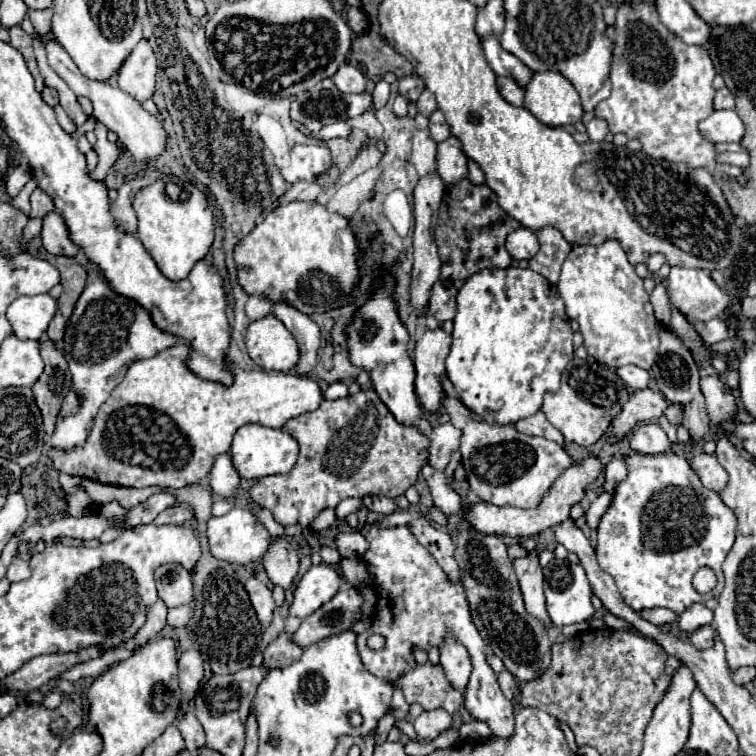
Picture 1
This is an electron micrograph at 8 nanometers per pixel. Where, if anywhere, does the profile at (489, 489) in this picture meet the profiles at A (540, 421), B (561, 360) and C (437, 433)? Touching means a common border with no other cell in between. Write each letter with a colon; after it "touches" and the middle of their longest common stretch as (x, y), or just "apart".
A: touches (538, 436)
B: touches (497, 424)
C: touches (460, 433)

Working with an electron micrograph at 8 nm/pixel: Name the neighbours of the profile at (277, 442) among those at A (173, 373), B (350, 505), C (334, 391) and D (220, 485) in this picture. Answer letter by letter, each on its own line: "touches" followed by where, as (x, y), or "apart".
A: touches (248, 424)
B: apart
C: apart
D: touches (235, 467)

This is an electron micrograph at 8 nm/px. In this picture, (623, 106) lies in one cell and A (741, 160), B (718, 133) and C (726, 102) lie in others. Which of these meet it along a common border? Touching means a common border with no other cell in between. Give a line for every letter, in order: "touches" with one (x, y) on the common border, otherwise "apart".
A: touches (727, 163)
B: touches (701, 133)
C: touches (713, 100)

